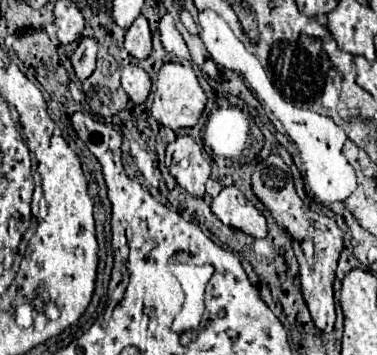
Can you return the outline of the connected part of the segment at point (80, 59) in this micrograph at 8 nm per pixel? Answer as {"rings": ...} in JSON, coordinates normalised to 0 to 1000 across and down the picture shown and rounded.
{"rings":[[[218,107],[207,135],[191,146],[186,169],[202,197],[202,214],[212,225],[228,225],[255,186],[255,146],[260,146],[260,118],[249,107]]]}

